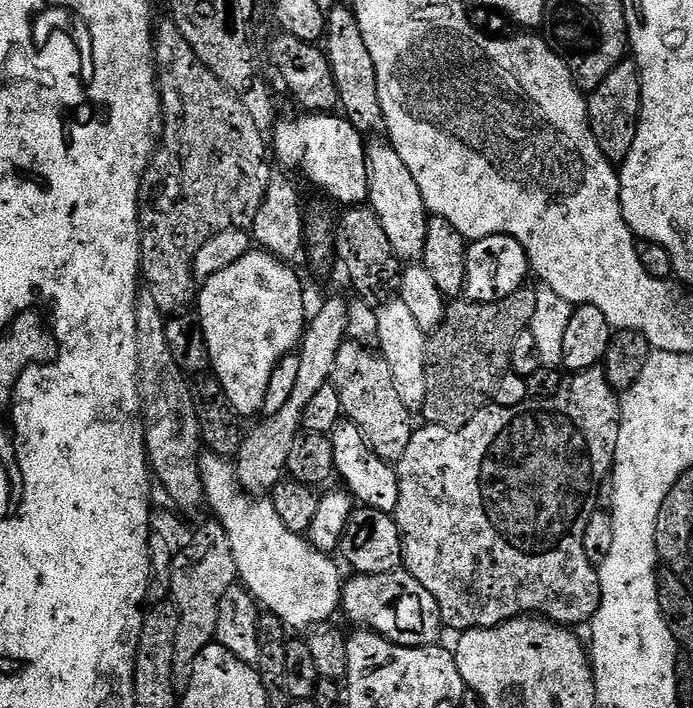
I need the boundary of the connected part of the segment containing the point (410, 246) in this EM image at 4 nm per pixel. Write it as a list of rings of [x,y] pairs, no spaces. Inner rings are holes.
[[[365,141],[365,164],[368,184],[368,204],[378,215],[382,230],[399,257],[421,251],[428,229],[428,211],[418,182],[389,141]]]

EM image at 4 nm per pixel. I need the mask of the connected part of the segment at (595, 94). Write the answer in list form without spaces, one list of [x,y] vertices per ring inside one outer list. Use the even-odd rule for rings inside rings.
[[[625,58],[616,64],[602,78],[597,88],[591,89],[588,101],[588,121],[590,130],[606,158],[613,162],[622,162],[634,146],[636,127],[640,121],[640,72],[635,59]]]

